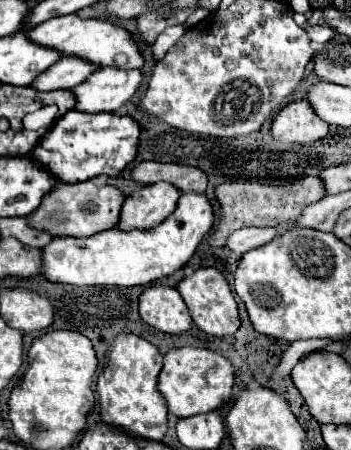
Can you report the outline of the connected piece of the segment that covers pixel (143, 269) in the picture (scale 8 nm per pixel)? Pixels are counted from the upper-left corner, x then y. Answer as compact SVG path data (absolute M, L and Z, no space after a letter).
M181 194L177 210L151 230L103 230L89 238L53 238L41 248L43 278L73 286L145 286L183 268L213 226L213 208L205 194Z

